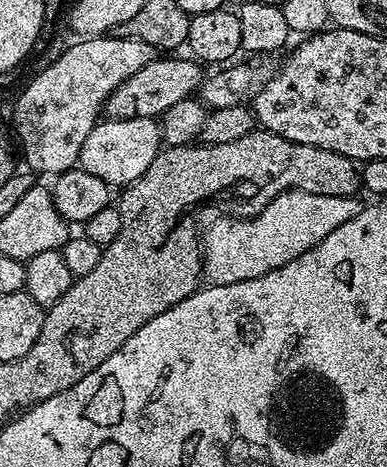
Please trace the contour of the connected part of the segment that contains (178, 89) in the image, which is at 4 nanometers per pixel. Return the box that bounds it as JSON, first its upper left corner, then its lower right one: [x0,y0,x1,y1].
[106,57,205,119]

